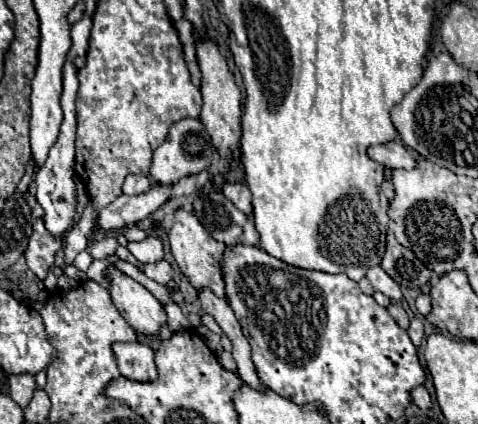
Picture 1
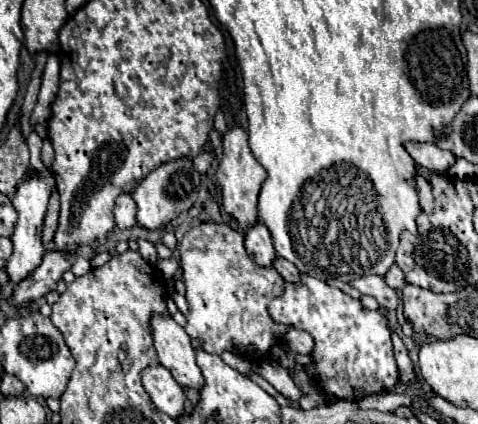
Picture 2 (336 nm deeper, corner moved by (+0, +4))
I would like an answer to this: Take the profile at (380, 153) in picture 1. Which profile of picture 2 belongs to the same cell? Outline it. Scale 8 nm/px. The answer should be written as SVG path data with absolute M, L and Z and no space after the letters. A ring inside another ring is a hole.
M406 143L404 149L410 153L416 165L422 165L430 171L448 171L448 167L456 161L450 151L438 149L434 143Z

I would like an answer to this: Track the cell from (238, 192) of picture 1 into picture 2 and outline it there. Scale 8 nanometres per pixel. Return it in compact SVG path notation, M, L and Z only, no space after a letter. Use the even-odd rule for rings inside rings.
M256 221L254 225L250 225L246 229L244 245L246 245L248 255L252 255L252 259L256 259L256 263L260 263L262 267L272 265L272 259L276 257L276 251L272 247L270 231L262 221Z

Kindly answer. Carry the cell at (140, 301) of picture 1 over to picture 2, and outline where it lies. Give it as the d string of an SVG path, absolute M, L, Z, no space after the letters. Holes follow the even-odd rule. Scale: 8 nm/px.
M152 315L150 329L160 365L164 365L180 385L200 389L204 383L202 373L184 327L180 327L172 315Z

